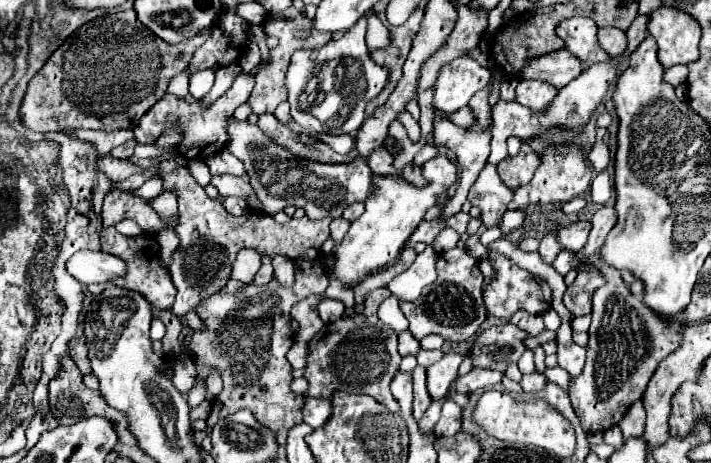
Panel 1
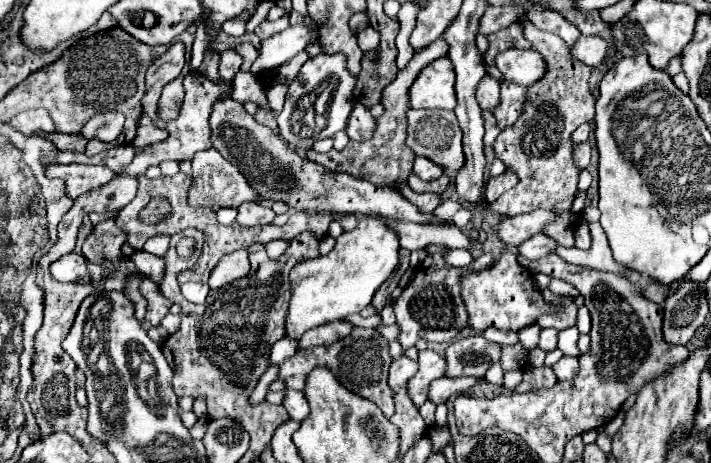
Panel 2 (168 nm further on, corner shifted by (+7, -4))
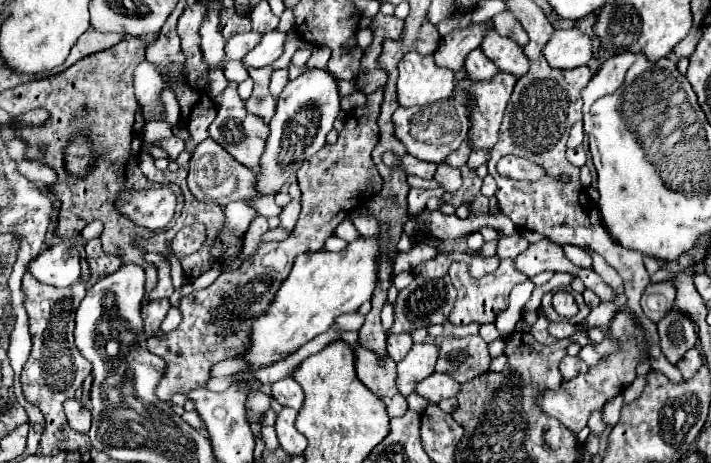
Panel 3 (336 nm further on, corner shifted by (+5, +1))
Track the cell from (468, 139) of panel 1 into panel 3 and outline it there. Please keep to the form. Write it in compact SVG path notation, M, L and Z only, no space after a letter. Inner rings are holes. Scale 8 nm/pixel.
M454 99L438 101L430 107L398 107L392 115L394 123L394 135L400 139L400 143L406 147L406 153L420 159L420 161L432 161L442 163L452 151L460 147L460 143L468 137L470 121L468 111L460 103L454 103Z

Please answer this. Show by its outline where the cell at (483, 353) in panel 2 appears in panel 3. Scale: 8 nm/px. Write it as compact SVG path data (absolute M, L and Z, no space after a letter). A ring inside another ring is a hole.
M480 335L474 337L448 337L440 343L436 371L448 373L458 383L466 383L476 375L488 371L490 355L488 345Z

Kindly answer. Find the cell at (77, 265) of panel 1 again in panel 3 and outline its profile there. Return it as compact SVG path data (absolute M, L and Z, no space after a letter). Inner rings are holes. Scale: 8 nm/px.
M54 243L28 263L28 271L46 285L68 287L80 279L80 253L66 243Z

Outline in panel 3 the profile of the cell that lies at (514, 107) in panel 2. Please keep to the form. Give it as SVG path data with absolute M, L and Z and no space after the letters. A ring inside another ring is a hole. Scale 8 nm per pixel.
M498 71L490 81L476 81L476 79L456 79L456 87L452 93L452 99L466 105L468 107L468 115L470 115L470 147L472 151L490 151L492 145L496 143L498 137L498 129L500 129L500 121L506 109L506 103L510 99L510 91L514 89L516 77L506 73L506 71ZM468 97L472 99L472 103L468 103Z

